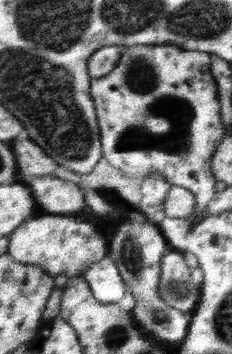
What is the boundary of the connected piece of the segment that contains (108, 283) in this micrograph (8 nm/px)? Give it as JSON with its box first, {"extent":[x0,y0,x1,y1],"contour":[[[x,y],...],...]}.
{"extent":[84,258,129,303],"contour":[[[102,258],[85,271],[84,279],[92,289],[92,294],[104,303],[117,303],[129,292],[119,267],[112,258]]]}

